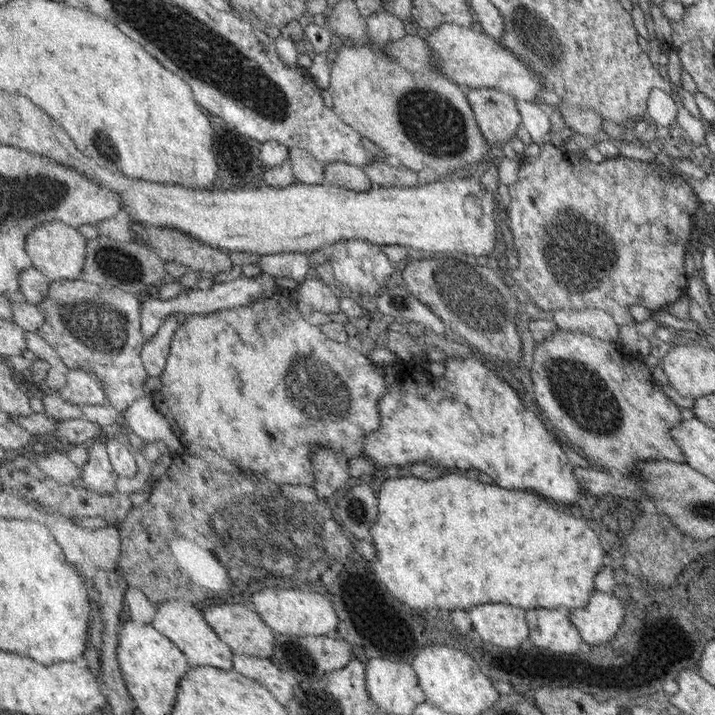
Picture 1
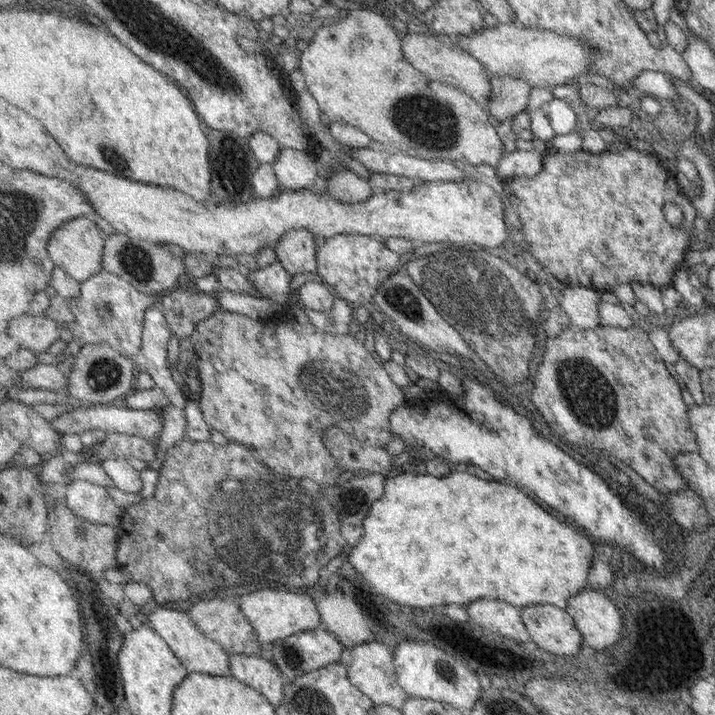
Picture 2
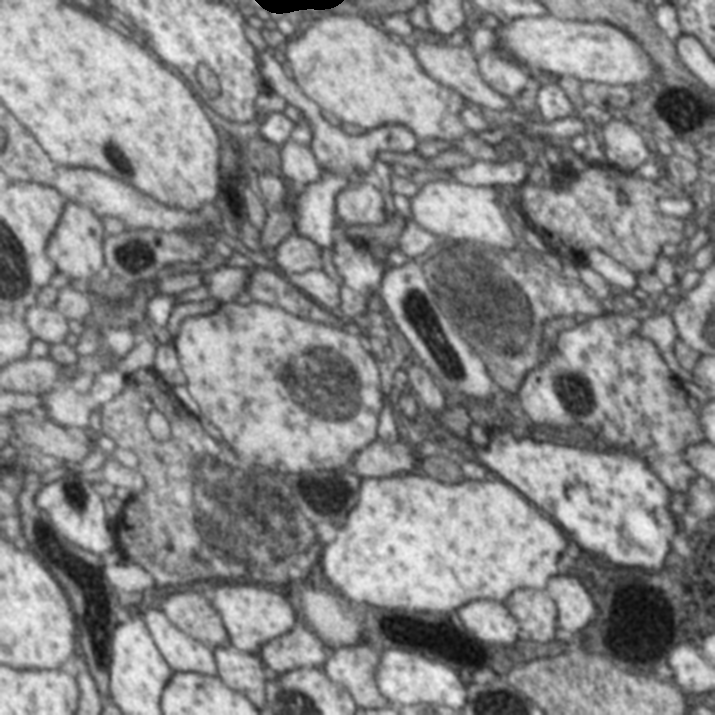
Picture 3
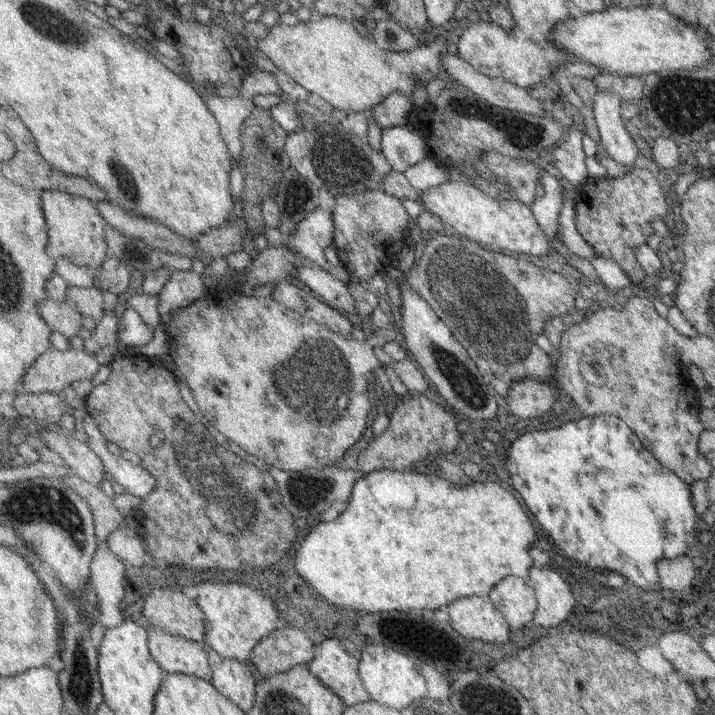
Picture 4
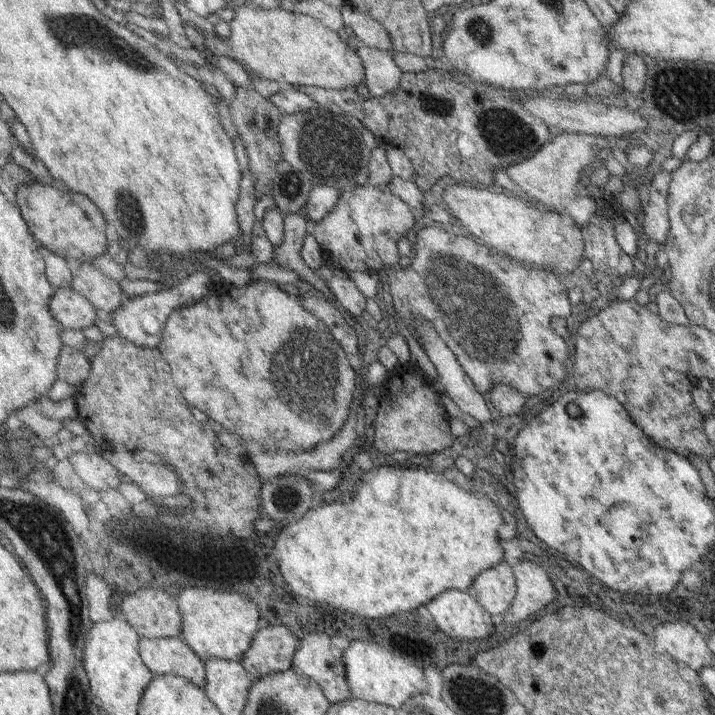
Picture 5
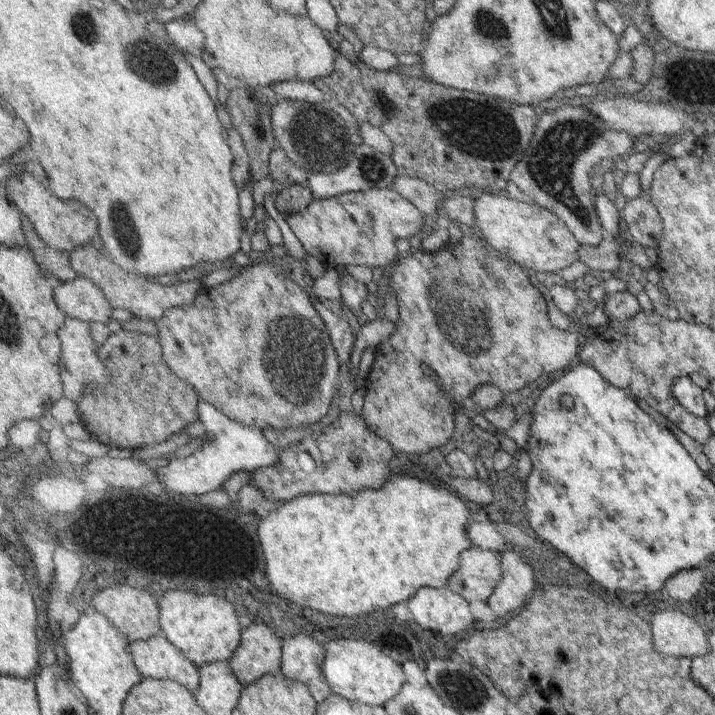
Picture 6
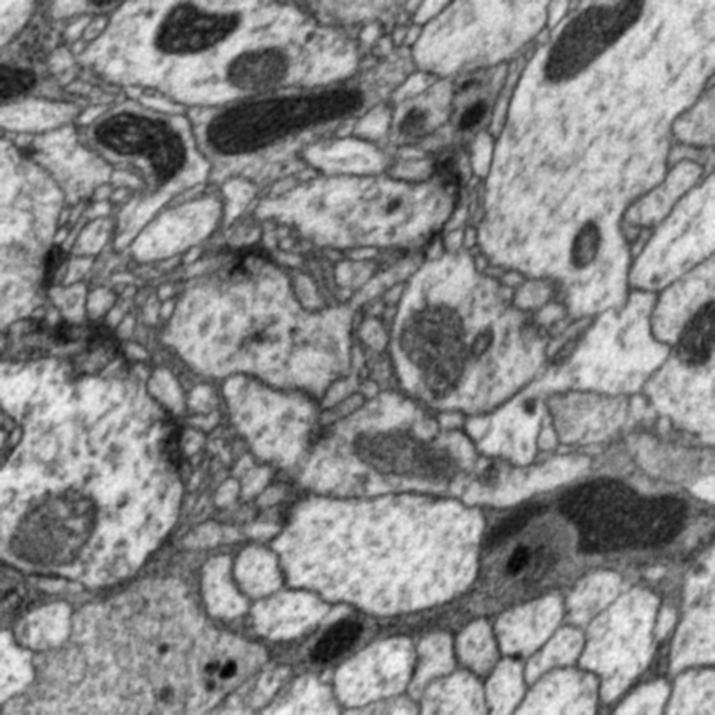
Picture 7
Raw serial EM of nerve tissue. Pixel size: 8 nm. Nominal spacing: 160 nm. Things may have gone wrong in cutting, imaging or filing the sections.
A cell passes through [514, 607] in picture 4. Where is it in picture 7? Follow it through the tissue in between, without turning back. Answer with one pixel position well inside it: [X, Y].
[258, 573]

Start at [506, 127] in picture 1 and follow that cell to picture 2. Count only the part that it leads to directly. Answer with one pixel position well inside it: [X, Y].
[508, 97]

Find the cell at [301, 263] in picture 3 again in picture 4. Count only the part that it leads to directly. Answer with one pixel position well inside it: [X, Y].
[317, 232]

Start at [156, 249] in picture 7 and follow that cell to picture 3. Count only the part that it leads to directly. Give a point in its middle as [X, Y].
[454, 212]

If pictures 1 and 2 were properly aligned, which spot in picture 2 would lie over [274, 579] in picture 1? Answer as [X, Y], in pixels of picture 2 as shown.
[286, 576]

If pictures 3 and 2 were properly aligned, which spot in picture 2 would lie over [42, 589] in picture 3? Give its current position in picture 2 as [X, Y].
[38, 593]

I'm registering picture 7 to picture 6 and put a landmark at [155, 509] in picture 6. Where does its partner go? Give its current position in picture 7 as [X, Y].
[561, 503]

